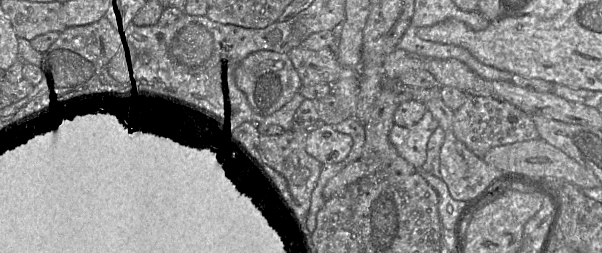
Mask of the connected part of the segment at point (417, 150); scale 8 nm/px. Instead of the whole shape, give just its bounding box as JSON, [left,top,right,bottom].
[389,110,438,168]

